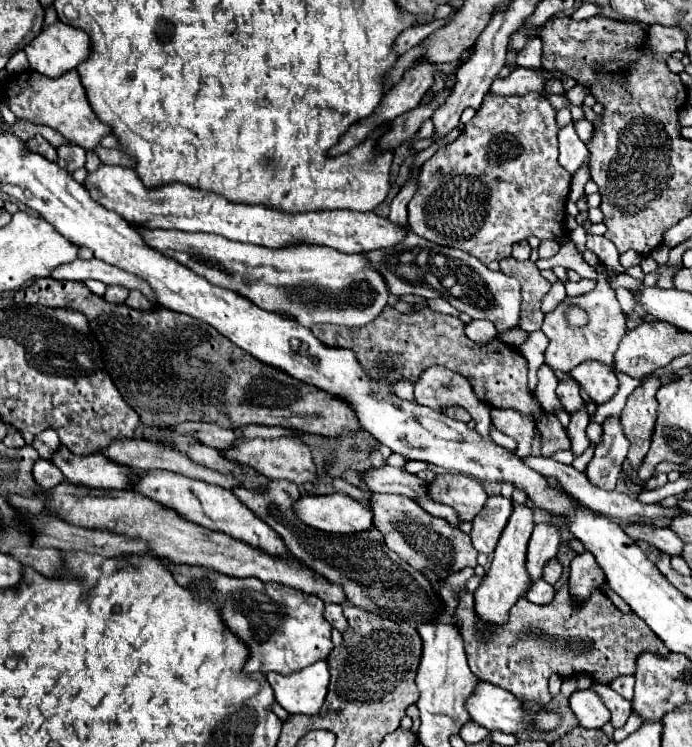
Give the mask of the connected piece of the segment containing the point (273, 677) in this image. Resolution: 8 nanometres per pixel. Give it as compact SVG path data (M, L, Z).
M325 660L293 672L293 676L281 676L275 672L267 674L269 684L275 690L275 700L289 714L313 716L321 710L327 688L329 688L329 666Z

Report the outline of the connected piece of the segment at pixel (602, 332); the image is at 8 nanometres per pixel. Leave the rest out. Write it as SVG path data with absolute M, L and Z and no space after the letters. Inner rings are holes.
M601 262L597 264L597 286L591 292L581 294L581 296L573 296L573 298L567 296L563 302L559 302L559 306L553 312L545 314L545 322L543 322L541 330L549 338L549 346L545 350L545 364L547 366L557 368L561 372L571 372L571 368L575 368L583 360L597 360L597 362L603 362L605 366L615 370L615 352L619 348L621 338L627 332L627 326L625 326L625 314L623 314L623 310L615 298L615 292L611 288L611 278L609 278L607 266ZM569 304L577 304L587 310L591 320L585 328L581 328L581 330L567 328L565 310Z

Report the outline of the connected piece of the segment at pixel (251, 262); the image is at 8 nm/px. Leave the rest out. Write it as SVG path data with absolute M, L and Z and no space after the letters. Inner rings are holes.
M137 228L137 232L147 246L177 260L211 284L239 292L263 310L289 314L307 328L321 322L353 328L365 326L387 306L389 288L385 278L371 268L369 258L361 254L343 254L333 248L309 244L269 250L255 244L225 240L217 234L189 234L181 230Z

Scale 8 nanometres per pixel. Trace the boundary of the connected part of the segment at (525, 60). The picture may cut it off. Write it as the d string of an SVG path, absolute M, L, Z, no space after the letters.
M533 38L517 56L517 66L525 66L533 72L541 72L541 40Z

